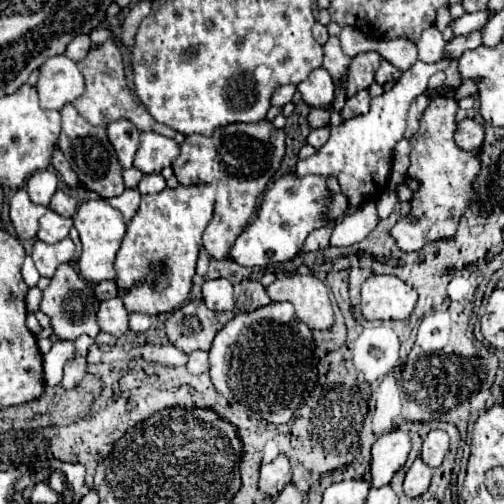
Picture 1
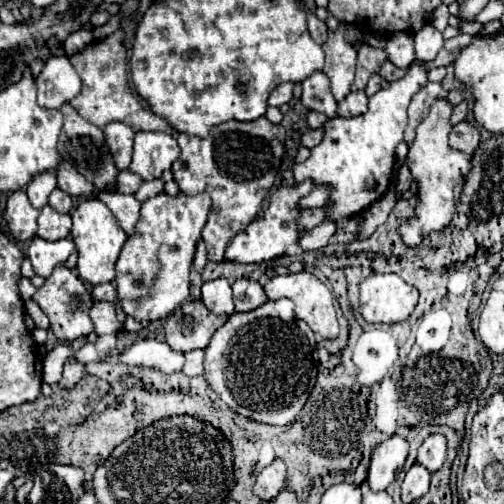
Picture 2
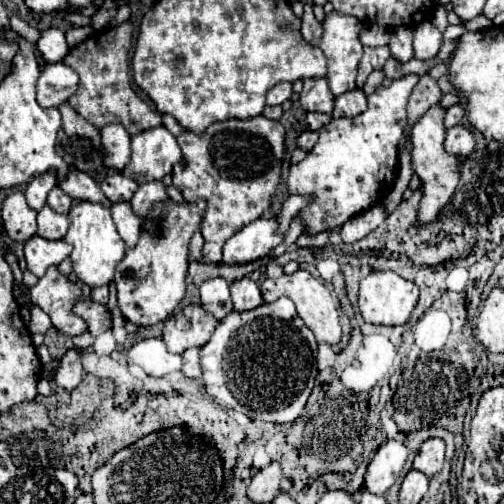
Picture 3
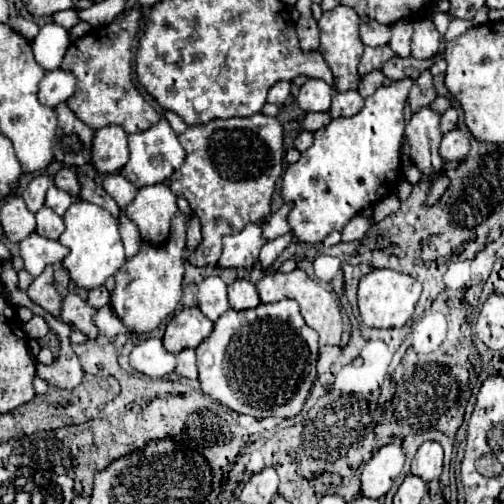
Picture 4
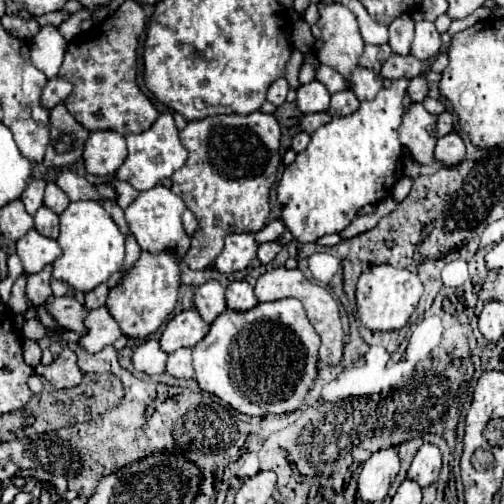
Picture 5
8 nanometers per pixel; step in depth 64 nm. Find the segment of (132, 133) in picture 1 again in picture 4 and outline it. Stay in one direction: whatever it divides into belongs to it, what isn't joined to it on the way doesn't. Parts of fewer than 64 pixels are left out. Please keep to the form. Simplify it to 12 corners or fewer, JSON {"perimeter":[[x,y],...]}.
{"perimeter":[[120,126],[96,130],[92,166],[116,174],[128,162]]}

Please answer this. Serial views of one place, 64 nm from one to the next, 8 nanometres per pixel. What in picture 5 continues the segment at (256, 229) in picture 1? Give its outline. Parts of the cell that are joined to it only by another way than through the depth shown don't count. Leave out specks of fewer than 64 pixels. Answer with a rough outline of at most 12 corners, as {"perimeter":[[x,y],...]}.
{"perimeter":[[230,234],[214,270],[246,270],[256,258],[254,234]]}

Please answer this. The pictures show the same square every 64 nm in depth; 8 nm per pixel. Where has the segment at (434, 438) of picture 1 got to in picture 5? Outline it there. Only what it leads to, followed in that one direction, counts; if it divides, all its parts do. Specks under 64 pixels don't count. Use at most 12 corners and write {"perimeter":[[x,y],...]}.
{"perimeter":[[424,444],[408,468],[408,480],[426,488],[438,480],[440,450]]}

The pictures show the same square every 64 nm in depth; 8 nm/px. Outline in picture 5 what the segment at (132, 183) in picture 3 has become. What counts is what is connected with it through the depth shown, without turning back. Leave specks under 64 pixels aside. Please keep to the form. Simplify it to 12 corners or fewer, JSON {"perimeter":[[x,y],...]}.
{"perimeter":[[112,180],[118,192],[118,206],[128,208],[138,192],[120,180]]}

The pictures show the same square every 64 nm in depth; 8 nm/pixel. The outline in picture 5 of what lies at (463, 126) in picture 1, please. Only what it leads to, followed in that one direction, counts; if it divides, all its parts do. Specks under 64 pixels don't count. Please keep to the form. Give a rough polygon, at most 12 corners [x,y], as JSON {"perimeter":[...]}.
{"perimeter":[[456,132],[438,138],[436,162],[456,166],[466,154]]}

